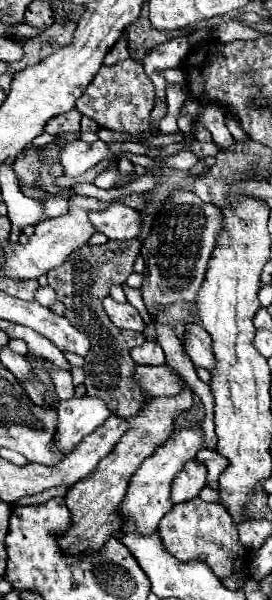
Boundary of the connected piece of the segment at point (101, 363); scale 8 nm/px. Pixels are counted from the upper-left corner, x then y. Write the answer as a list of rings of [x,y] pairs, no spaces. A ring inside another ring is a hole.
[[[115,240],[115,242],[105,242],[101,246],[81,246],[79,250],[75,250],[67,262],[63,262],[61,266],[57,266],[55,270],[47,272],[49,278],[49,286],[55,290],[57,300],[65,304],[65,318],[83,334],[89,336],[91,340],[91,352],[85,356],[85,388],[87,394],[93,398],[99,398],[103,402],[107,402],[107,408],[111,410],[111,414],[119,416],[119,418],[131,418],[131,414],[139,414],[139,410],[143,410],[143,398],[149,398],[149,394],[143,394],[143,390],[139,390],[139,386],[135,386],[135,380],[131,378],[131,374],[135,372],[135,362],[129,356],[129,350],[143,344],[145,336],[141,332],[129,332],[129,330],[119,330],[113,326],[113,322],[107,318],[105,310],[103,310],[103,298],[109,296],[109,288],[115,284],[125,284],[127,276],[133,272],[133,260],[139,256],[139,248],[141,242],[135,240]]]

